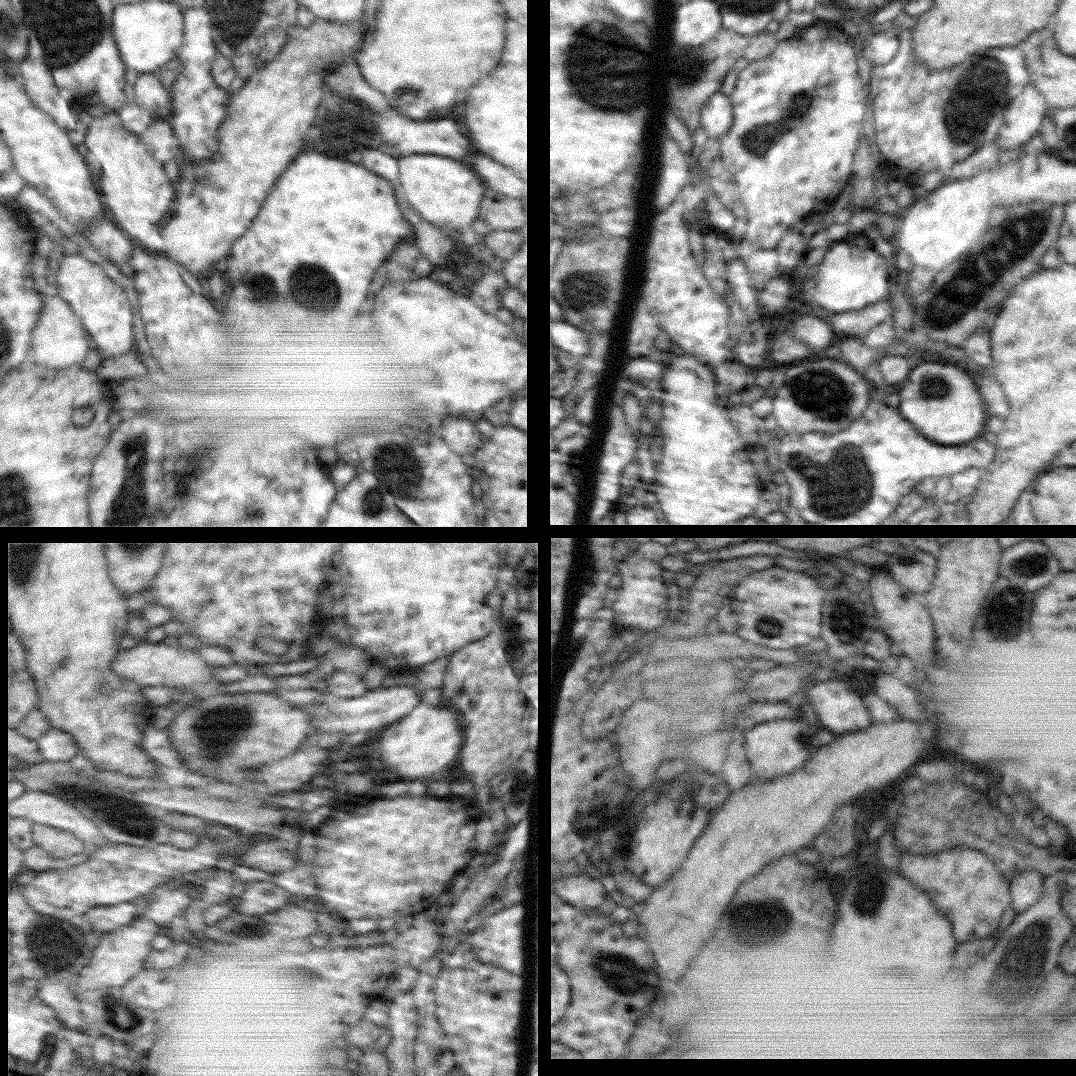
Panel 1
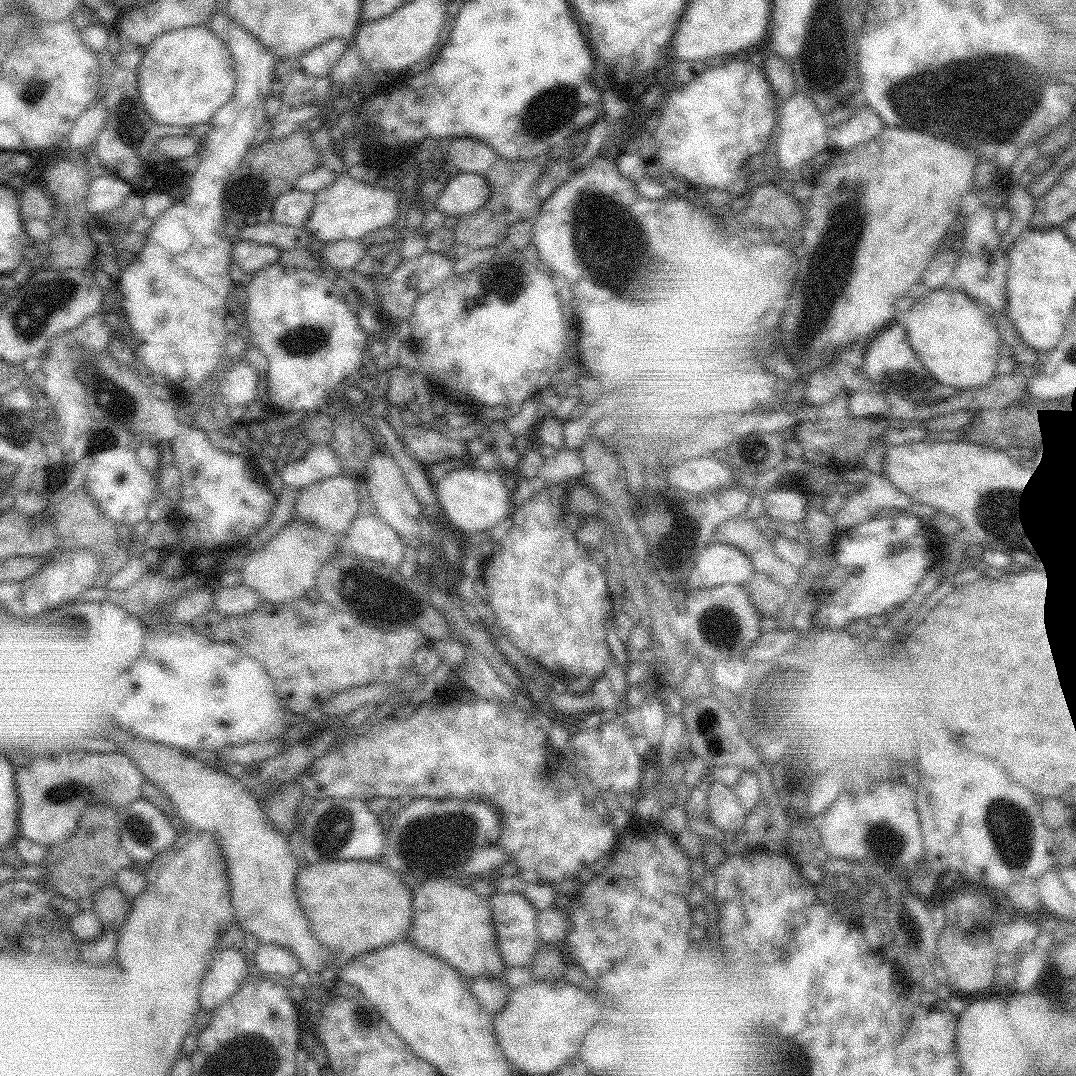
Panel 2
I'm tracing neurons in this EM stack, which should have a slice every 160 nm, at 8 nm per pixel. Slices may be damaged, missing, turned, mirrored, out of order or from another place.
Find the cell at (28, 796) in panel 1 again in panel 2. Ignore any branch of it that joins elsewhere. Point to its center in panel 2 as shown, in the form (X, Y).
(721, 565)

